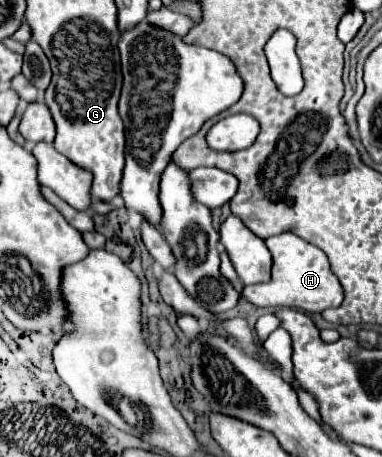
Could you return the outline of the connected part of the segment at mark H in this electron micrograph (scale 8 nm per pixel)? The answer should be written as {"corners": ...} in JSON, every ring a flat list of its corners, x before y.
{"corners":[[283,232,265,240,273,256,273,274,267,284,253,284,243,288,243,298,260,307,299,308,303,312,319,314,327,308,337,308,343,302,343,290,339,280,329,268,327,256,303,238]]}

